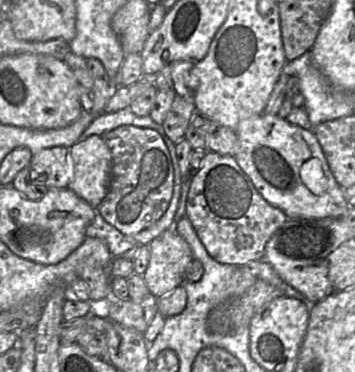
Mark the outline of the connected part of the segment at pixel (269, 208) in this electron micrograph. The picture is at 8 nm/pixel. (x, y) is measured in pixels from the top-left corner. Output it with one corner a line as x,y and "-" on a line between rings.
206,152
199,170
190,180
185,216
190,220
208,254
215,261
229,265
244,265
250,261
264,260
266,244
288,220
281,209
271,205
260,195
234,156
215,152

